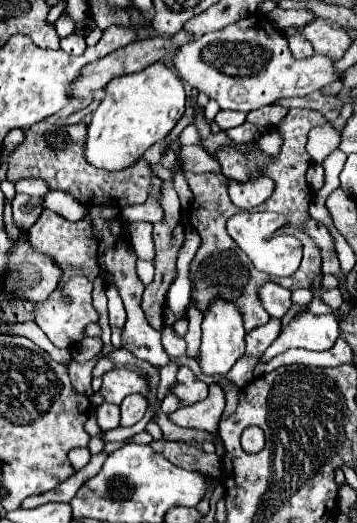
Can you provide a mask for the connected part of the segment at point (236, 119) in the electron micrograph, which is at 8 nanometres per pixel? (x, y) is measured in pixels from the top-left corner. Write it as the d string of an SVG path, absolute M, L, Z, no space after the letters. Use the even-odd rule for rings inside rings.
M219 111L217 117L215 117L215 123L219 125L221 131L227 131L231 127L235 127L237 123L243 123L245 121L245 113L239 113L239 111Z

